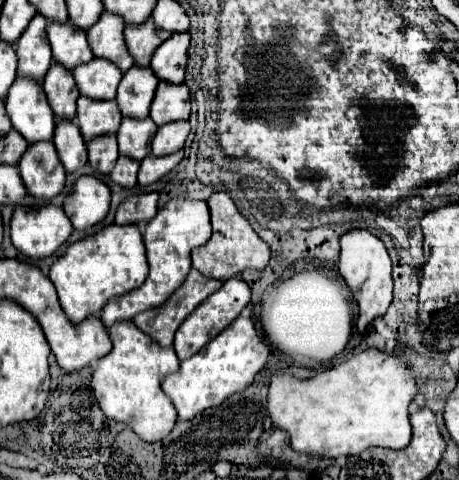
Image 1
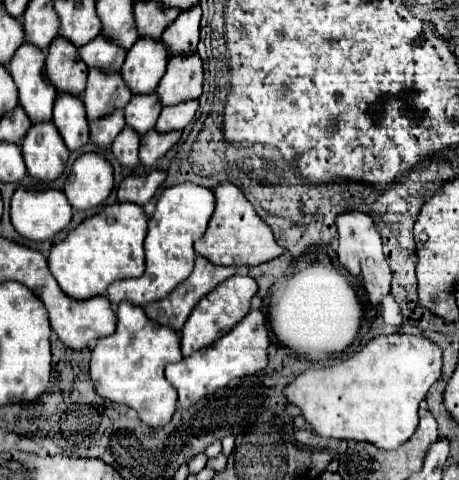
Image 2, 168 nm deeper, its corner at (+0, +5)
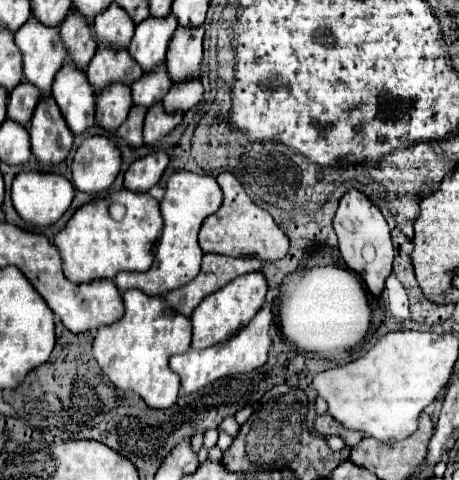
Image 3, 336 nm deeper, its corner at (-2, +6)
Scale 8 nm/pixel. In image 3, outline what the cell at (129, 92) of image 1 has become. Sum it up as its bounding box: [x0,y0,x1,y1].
[129,14,179,72]

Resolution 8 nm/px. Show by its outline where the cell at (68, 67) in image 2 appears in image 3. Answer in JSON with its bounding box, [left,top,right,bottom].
[59,10,97,70]

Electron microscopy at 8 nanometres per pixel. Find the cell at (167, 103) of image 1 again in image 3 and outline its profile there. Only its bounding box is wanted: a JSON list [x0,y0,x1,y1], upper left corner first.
[167,26,203,82]

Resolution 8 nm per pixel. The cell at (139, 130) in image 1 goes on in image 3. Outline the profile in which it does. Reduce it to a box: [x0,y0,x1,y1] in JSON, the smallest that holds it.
[131,64,171,108]

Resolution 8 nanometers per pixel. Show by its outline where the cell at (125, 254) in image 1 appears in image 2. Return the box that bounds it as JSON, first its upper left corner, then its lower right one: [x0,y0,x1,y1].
[49,203,147,301]

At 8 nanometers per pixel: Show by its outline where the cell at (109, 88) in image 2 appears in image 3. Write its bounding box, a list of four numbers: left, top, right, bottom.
[87,46,143,92]

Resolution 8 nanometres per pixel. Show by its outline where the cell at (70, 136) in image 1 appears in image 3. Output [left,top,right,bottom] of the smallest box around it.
[51,62,95,134]

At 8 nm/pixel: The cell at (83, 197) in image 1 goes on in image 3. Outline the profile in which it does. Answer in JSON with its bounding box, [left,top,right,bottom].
[73,136,121,194]

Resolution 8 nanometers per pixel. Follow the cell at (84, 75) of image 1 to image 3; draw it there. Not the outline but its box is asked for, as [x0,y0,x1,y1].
[93,2,135,46]

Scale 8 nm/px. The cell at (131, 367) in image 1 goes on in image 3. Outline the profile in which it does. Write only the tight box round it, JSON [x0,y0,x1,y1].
[93,290,191,408]

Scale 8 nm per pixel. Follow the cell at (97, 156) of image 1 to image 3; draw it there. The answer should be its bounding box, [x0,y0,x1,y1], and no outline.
[95,82,133,132]

